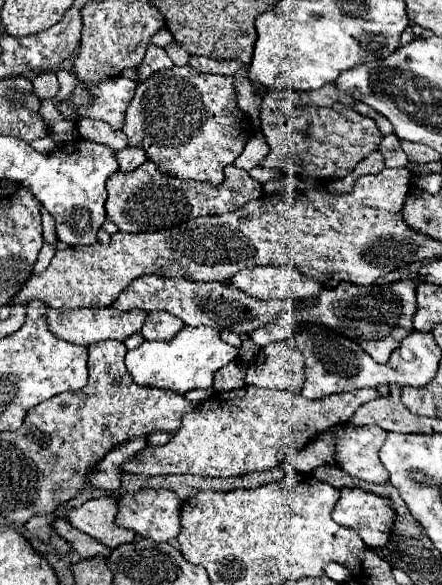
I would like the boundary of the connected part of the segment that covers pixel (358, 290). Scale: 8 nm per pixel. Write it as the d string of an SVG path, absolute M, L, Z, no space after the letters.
M402 279L402 281L396 281L392 285L370 285L370 287L360 287L360 285L352 285L352 283L340 283L336 289L324 289L318 297L312 297L308 301L312 301L314 305L310 309L300 309L300 311L288 311L288 313L280 313L276 317L274 323L262 327L262 329L256 329L254 333L250 333L250 337L254 339L254 343L258 347L264 347L266 343L274 343L274 341L284 341L292 335L292 331L300 325L300 323L306 323L306 321L318 321L318 323L324 323L328 325L330 329L350 337L352 341L356 341L358 345L362 345L362 349L366 353L370 353L374 357L374 361L378 363L388 363L392 351L400 345L400 341L410 335L414 331L412 327L412 317L416 313L416 285L420 281L418 279Z

